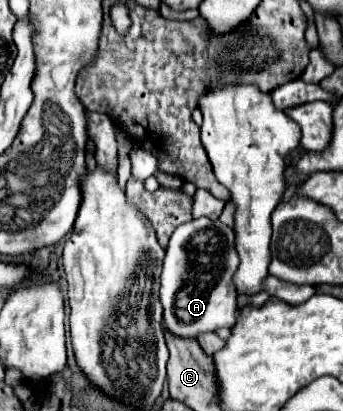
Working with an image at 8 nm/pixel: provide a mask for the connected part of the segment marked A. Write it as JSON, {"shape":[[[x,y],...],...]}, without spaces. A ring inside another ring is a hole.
{"shape":[[[209,218],[191,220],[173,232],[161,272],[161,306],[167,332],[197,340],[203,332],[217,332],[235,324],[237,292],[233,274],[239,266],[239,256],[233,240],[235,234],[229,226]]]}

